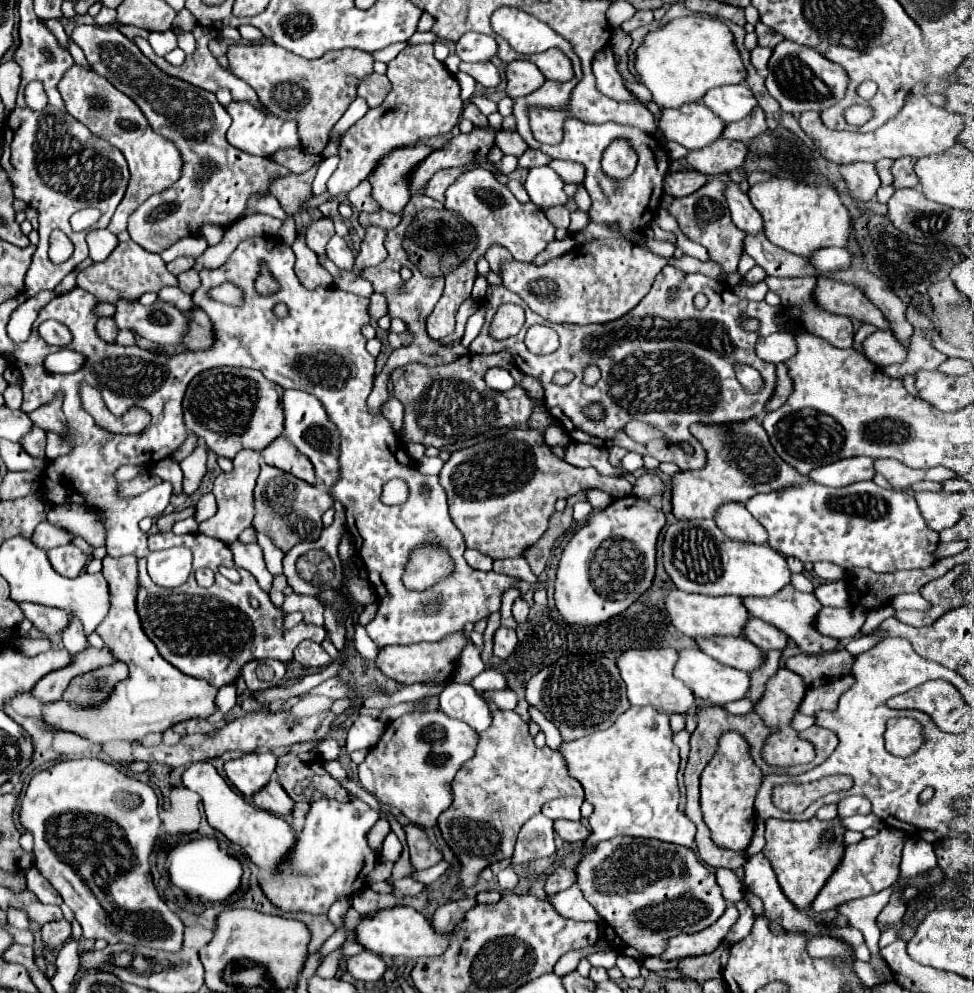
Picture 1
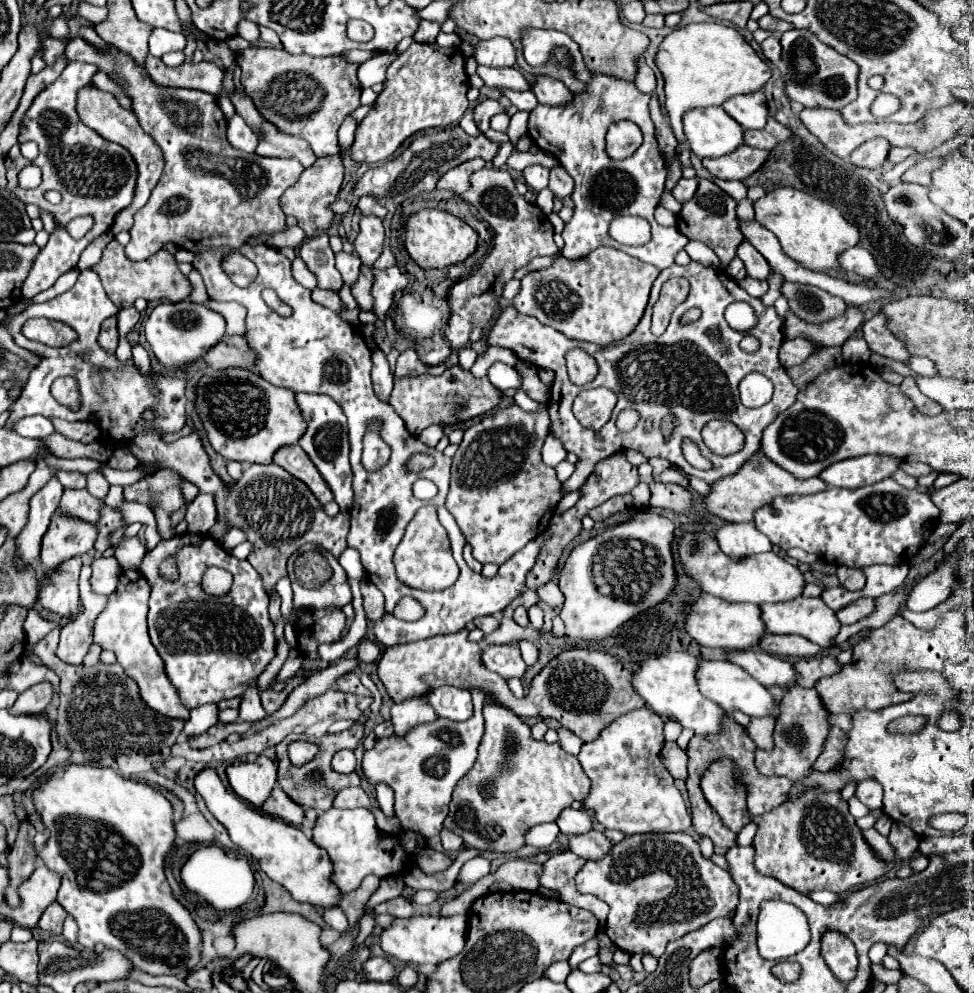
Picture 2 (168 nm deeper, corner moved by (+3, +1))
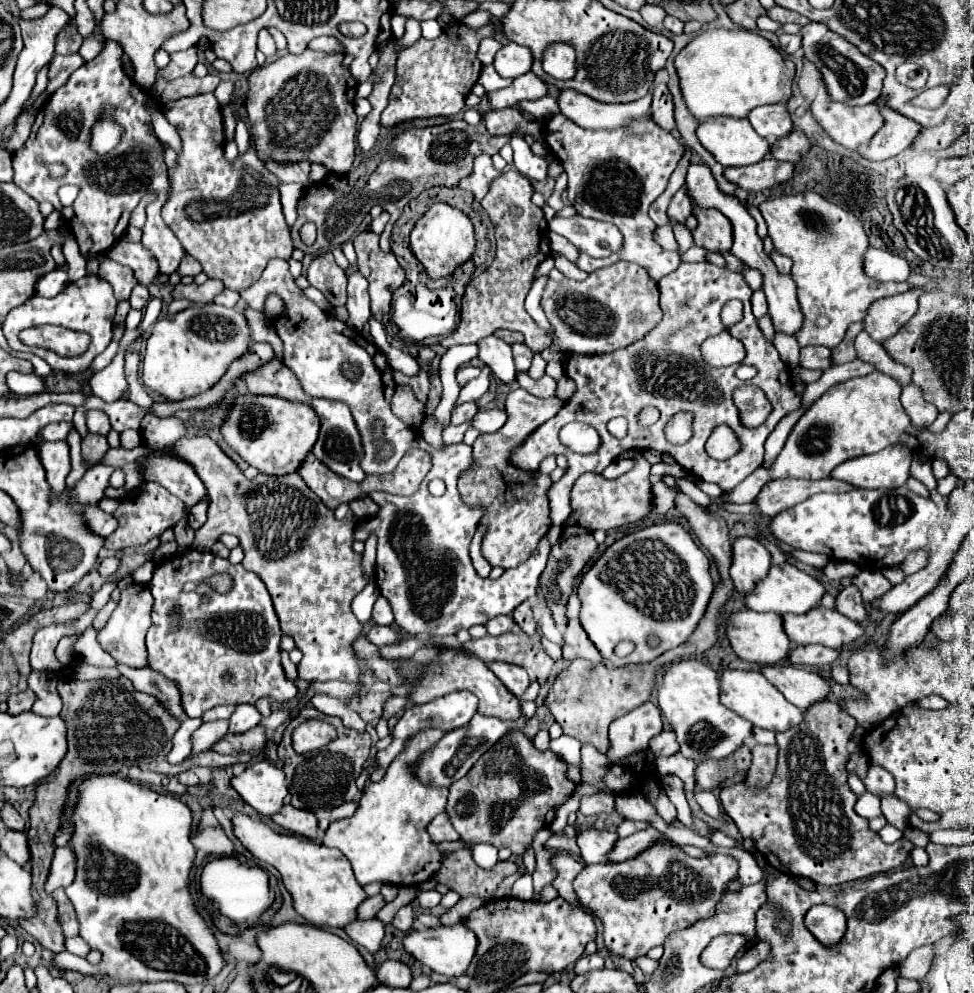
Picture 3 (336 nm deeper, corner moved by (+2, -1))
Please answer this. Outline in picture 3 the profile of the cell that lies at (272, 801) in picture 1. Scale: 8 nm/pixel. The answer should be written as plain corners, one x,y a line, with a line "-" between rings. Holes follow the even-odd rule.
283,805
283,809
279,813
275,813
271,817
277,825
281,825
283,829
297,833
301,837
307,839
315,839
315,831
317,831
317,817
311,811
301,811
295,809
293,805

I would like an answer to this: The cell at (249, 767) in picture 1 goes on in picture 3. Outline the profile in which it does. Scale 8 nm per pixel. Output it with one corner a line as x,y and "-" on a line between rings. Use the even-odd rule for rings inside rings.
267,759
249,765
241,775
231,779
231,785
245,803
265,817
277,813
287,795
285,773

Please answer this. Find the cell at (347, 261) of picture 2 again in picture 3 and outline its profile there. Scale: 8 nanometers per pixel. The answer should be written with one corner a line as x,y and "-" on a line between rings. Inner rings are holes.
355,271
347,275
347,309
349,309
349,321
347,325
361,331
363,325
369,321
369,293
367,293
367,279

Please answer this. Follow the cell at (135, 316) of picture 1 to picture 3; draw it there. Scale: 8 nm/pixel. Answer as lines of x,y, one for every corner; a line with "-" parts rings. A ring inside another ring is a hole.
213,303
195,305
175,315
165,315
153,325
145,345
141,381
169,401
181,401
211,389
229,363
241,357
249,345
249,329
241,311

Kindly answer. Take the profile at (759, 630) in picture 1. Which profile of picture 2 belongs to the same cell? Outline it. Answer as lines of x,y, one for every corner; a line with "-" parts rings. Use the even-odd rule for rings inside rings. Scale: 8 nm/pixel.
766,635
760,641
760,647
766,653
774,653
780,657
798,657
798,659
806,659
806,657
814,657
820,653
826,653
828,649
800,637
800,635

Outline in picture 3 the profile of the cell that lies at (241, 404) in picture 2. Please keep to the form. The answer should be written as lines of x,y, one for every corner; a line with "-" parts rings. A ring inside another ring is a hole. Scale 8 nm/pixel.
237,395
221,425
227,445
249,465
269,475
293,473
317,441
317,431
319,419
309,405
271,395

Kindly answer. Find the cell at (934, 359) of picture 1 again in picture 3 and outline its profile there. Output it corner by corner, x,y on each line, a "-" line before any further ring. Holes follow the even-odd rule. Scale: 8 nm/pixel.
777,249
771,251
771,261
777,265
777,271
781,271
781,273
789,273
789,271
791,271
791,263
793,263
793,261
791,261
787,255
777,253

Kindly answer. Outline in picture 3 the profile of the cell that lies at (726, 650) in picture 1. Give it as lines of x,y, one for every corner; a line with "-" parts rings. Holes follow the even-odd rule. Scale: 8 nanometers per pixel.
765,665
759,667
763,677
773,683
789,703
793,703
799,709
807,709
811,703
821,701
829,693
829,685
823,677
819,677
811,669
803,669
797,665

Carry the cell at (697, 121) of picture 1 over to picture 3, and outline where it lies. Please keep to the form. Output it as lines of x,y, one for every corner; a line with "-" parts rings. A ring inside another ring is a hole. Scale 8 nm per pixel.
711,117
701,121
697,125
697,139
723,167
751,165
761,161
769,153
769,143
759,135
755,135
747,119
739,119
739,117

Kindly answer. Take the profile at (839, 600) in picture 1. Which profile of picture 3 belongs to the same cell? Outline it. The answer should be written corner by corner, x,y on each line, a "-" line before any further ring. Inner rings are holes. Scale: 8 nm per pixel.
853,585
839,591
839,595
835,597
835,609
839,613
847,615
849,619
857,621
857,623
867,621
867,607
865,607
865,603
861,599
861,593

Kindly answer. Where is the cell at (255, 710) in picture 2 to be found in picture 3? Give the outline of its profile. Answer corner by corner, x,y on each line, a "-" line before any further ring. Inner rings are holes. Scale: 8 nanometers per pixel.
243,703
243,705
237,705
235,713
231,715
231,721
229,721
229,731
231,733
245,733
249,729
253,729
255,725
259,725
261,721
261,713
255,705
251,703

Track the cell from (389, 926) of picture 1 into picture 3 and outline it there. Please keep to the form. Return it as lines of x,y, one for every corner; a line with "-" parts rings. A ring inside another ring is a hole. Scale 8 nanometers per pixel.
463,923
437,925
431,929
413,929
409,935
403,937
403,947
409,955
413,955
421,965
429,967
431,971
441,973
445,977
459,977
465,973
465,969
469,967
469,961
475,955
477,937

